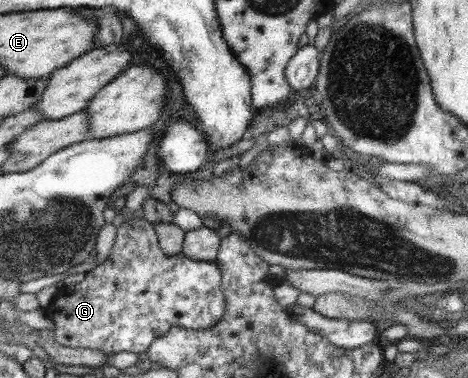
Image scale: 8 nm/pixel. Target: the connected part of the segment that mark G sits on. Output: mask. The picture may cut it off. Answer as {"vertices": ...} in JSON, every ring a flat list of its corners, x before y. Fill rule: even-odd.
{"vertices":[[134,219,130,222,122,223,117,228,116,237,107,260,102,264,98,264,93,270,84,275,84,279,75,286,64,286,59,288,58,294,53,298,50,305,44,309,44,314,52,320,54,324,53,339,56,344,67,346,70,348,88,348,92,350,100,350,108,355,114,355,118,352,130,352,138,355,147,352,147,348,151,346,159,336,166,335,171,327,180,327,182,329,204,330,216,326,220,319,227,314,224,293,222,292,222,275,220,268,210,261,194,261,189,260,182,254,167,256,159,249,158,236,155,229,146,220]]}

